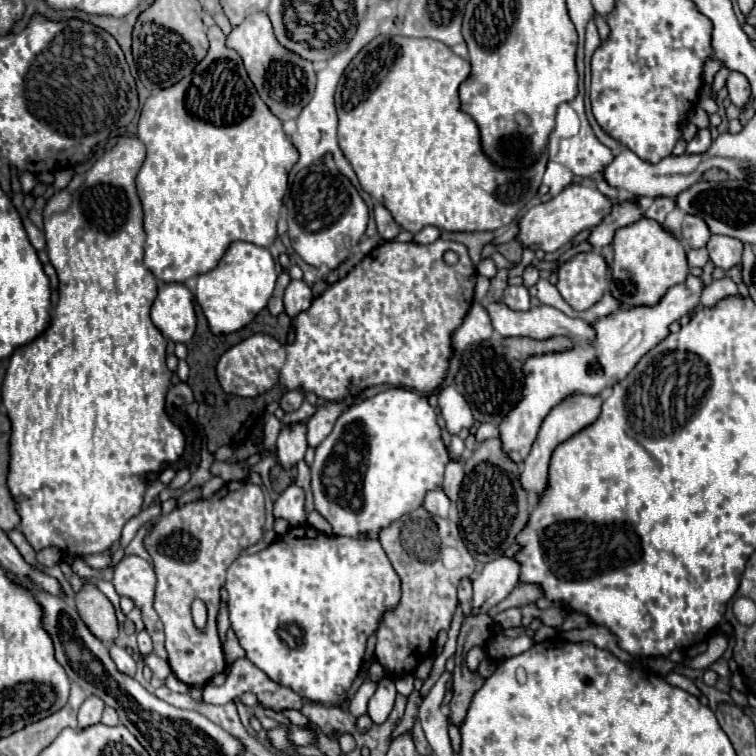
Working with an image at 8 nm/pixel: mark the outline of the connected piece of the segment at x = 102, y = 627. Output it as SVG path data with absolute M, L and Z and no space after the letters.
M90 582L76 594L76 608L84 624L102 642L112 642L118 636L118 618L112 602Z

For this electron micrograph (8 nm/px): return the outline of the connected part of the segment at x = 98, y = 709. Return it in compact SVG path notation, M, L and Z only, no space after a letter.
M88 696L78 712L78 726L86 728L92 724L98 724L102 710L104 710L104 702L100 702L100 698L96 698L96 696Z

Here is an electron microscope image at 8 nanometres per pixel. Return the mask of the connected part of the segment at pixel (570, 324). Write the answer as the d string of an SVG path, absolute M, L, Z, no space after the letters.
M486 302L484 308L492 320L494 330L500 336L528 336L528 338L536 338L536 340L544 340L550 336L568 336L570 340L576 340L582 344L586 344L594 338L594 330L588 322L584 322L580 318L568 318L564 312L560 312L552 306L536 306L536 308L520 312L520 310L508 308L504 302Z

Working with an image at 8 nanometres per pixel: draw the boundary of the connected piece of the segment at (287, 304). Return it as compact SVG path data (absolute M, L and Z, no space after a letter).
M292 280L284 292L284 310L294 320L300 312L306 312L314 296L310 286L304 280Z

